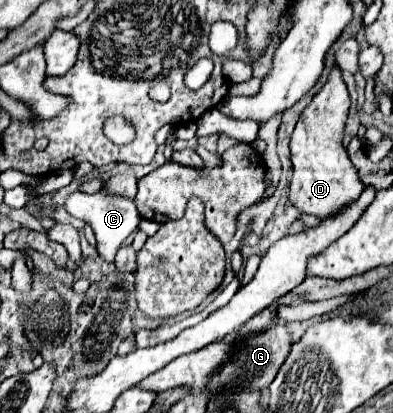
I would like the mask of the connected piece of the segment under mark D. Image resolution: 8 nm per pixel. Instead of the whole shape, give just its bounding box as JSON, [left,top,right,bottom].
[289,66,363,218]

